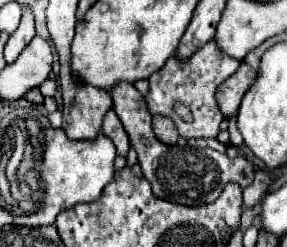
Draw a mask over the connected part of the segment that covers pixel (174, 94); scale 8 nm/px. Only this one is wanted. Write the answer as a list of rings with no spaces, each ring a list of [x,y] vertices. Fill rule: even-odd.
[[[214,41],[206,43],[202,49],[198,49],[190,61],[182,63],[178,59],[168,59],[166,65],[156,71],[148,81],[150,81],[150,93],[146,95],[146,103],[148,103],[148,109],[152,115],[156,113],[162,113],[166,117],[172,117],[172,121],[176,123],[178,127],[178,133],[186,139],[194,139],[194,137],[216,137],[218,131],[220,131],[220,123],[224,119],[222,111],[218,109],[218,103],[216,103],[216,89],[238,69],[242,61],[234,61],[226,55],[222,55],[218,51],[218,47],[214,45]],[[174,103],[182,103],[190,109],[192,113],[192,121],[186,123],[178,117],[178,113],[172,109]]]

